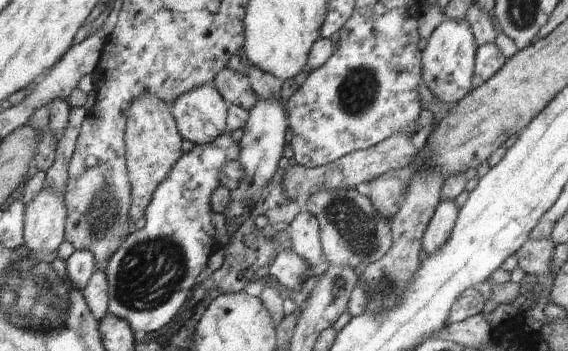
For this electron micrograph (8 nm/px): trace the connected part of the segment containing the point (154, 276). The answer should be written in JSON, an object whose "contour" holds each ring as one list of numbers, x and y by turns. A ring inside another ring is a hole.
{"contour":[[224,132,211,144,195,145,190,152,183,153,170,170,170,174,158,184,150,205,141,221,141,227,122,240,122,246,110,258,106,266,108,280,108,313,122,318,130,324,137,335,140,332,156,333,172,322,182,304,193,294,196,278,207,267,208,259,217,248,216,228,211,222,214,213,211,207,211,195,222,186,218,174,222,166,240,158,240,142,234,141,232,132]]}

